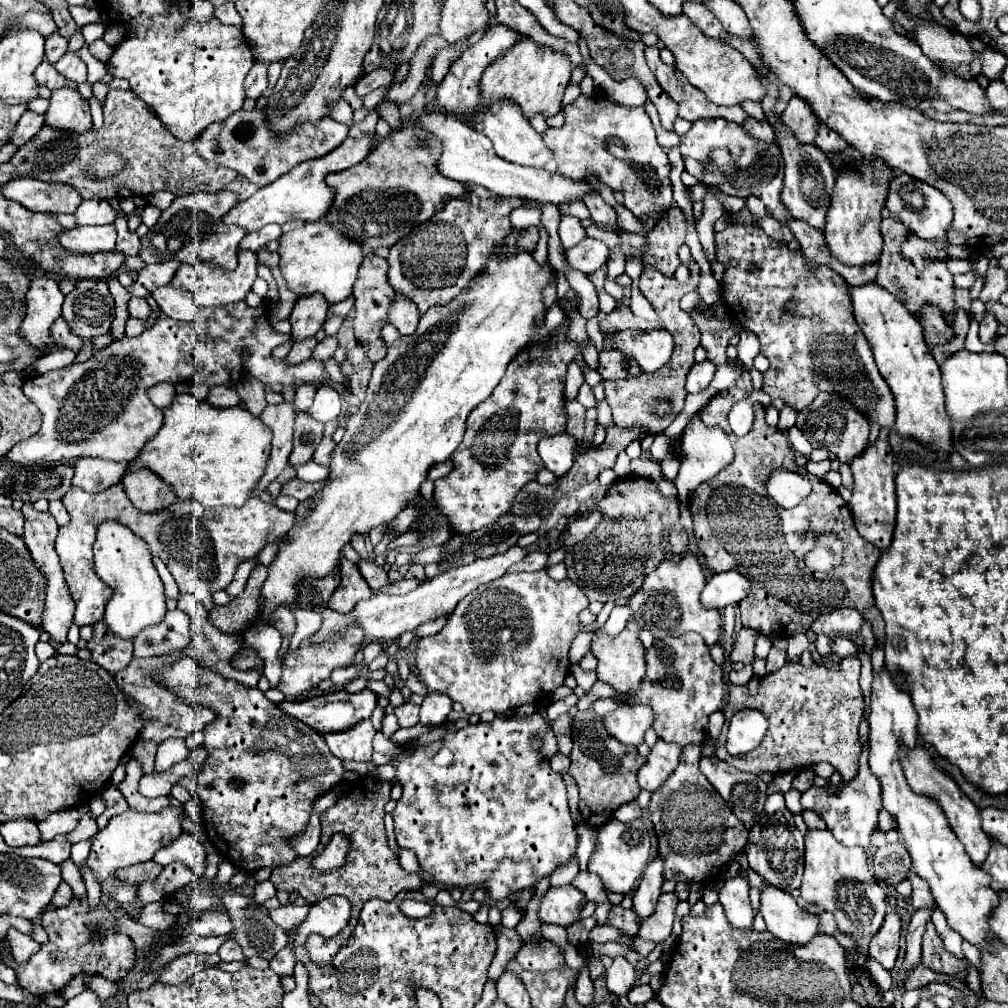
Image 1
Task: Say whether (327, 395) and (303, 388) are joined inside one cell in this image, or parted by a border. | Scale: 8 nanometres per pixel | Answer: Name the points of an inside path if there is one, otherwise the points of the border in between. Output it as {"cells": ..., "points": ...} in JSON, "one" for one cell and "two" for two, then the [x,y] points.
{"cells":"two","points":[[308,412],[308,409],[313,405],[315,399],[317,384]]}

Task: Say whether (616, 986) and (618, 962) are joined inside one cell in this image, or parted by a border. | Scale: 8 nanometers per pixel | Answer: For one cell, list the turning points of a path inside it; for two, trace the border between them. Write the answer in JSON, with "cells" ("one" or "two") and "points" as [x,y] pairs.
{"cells":"one","points":[[618,974]]}

